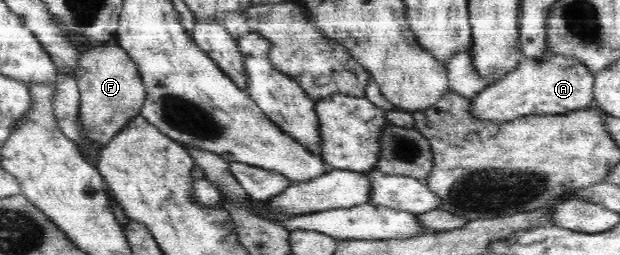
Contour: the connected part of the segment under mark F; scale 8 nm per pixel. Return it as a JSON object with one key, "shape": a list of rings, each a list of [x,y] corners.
{"shape":[[[116,43],[99,44],[84,51],[78,60],[76,80],[79,88],[80,108],[77,111],[79,134],[85,146],[100,152],[126,123],[141,114],[147,97],[137,64]]]}

